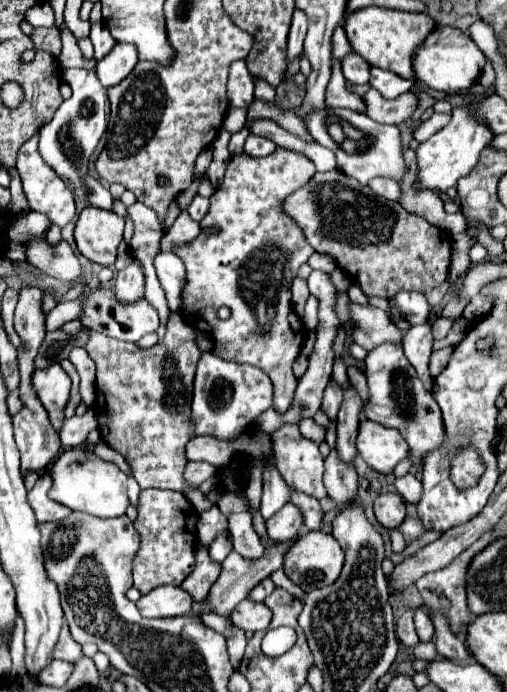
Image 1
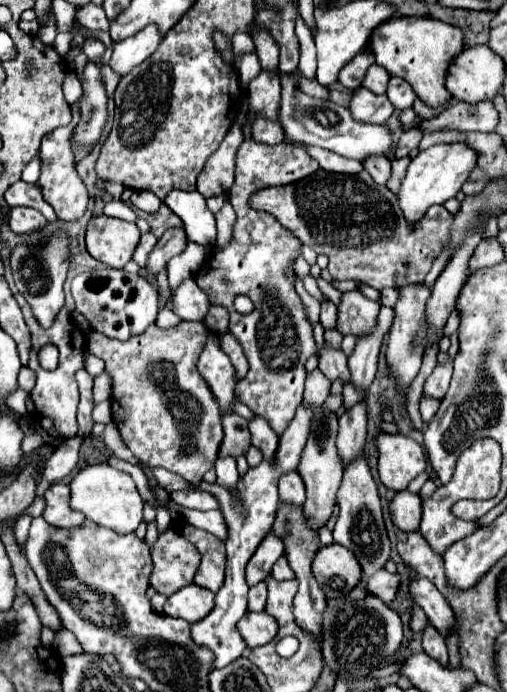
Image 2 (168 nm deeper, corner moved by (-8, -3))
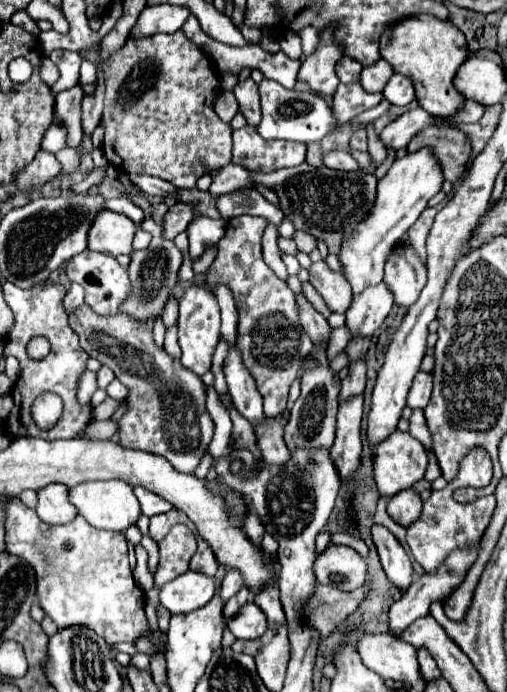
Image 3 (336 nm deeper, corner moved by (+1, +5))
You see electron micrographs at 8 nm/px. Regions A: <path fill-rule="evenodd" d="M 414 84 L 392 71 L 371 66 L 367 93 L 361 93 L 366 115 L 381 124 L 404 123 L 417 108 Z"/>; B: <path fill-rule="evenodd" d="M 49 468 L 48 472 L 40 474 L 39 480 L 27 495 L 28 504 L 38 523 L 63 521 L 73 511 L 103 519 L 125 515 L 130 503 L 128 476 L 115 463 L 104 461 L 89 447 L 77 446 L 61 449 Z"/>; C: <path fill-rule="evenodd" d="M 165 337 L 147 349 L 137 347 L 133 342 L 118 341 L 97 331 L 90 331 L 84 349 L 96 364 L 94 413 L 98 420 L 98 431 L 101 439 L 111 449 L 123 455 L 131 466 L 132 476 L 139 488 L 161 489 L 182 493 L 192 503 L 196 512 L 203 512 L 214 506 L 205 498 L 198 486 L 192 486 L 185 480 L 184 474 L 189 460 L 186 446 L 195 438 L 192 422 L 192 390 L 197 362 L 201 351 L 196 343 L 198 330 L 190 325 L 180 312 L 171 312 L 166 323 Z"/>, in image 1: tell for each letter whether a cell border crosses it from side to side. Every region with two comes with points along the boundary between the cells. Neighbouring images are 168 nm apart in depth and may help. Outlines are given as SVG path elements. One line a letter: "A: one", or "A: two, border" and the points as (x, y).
A: two, border (367, 87), (375, 88), (385, 98), (395, 98), (403, 92), (412, 90)
B: two, border (49, 471), (52, 485), (48, 490), (48, 496), (52, 500), (64, 504), (72, 511)
C: one

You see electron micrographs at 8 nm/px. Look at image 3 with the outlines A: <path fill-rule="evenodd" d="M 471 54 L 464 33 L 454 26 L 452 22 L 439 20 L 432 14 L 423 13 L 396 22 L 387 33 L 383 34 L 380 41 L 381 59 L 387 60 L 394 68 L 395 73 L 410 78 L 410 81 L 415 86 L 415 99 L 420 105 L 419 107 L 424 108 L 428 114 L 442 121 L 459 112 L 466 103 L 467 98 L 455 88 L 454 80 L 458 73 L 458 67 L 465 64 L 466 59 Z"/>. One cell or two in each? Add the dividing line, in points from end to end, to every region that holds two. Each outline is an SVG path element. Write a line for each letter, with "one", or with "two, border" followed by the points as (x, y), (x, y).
A: one

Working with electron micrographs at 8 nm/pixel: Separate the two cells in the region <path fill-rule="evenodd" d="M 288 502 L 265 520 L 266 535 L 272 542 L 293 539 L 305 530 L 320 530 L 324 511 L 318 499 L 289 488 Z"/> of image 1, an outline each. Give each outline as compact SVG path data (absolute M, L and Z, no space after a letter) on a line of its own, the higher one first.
M289 488L290 497L288 502L295 505L299 512L303 514L305 530L320 530L324 511L319 505L318 499L307 496L306 493Z
M287 502L279 512L265 520L265 528L268 540L274 543L296 538L305 531L303 514Z

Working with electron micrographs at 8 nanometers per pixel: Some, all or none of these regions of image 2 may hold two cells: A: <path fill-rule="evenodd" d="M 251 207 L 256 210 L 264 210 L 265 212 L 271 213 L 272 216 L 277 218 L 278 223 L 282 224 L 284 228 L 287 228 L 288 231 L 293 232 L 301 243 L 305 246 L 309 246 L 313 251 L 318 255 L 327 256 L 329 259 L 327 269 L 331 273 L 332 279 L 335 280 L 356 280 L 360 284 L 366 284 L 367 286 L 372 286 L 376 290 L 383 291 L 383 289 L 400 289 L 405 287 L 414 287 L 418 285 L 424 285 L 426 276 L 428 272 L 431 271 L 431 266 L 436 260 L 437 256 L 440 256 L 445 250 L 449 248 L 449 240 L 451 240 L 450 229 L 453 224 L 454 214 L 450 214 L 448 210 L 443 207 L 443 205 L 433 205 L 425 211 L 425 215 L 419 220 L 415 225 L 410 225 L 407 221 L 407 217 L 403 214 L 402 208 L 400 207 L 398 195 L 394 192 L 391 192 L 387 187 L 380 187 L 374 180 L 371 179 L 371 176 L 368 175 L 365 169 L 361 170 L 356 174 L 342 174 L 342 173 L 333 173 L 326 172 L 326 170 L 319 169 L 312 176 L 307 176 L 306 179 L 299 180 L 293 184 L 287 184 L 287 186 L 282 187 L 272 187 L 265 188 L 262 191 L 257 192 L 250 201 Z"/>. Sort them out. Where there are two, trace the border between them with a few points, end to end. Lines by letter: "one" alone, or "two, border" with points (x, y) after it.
A: one

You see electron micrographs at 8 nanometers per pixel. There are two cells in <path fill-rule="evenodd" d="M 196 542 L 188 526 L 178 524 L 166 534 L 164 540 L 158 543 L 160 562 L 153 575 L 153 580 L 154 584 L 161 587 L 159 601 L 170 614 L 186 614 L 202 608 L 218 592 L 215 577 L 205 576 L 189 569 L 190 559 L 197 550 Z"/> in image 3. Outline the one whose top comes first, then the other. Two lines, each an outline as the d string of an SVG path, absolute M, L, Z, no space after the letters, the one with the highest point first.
M175 525L164 540L158 543L160 562L153 575L154 584L164 586L166 582L171 582L189 570L190 559L197 550L196 542L188 526Z
M189 569L161 586L159 601L170 614L186 614L205 606L217 592L215 577Z

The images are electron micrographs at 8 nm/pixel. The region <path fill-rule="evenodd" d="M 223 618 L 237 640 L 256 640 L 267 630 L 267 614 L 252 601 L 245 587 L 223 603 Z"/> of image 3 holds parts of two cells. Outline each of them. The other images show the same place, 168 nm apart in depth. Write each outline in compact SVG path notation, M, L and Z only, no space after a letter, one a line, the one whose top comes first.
M245 587L241 588L237 594L228 599L226 603L223 603L223 618L227 621L229 618L236 616L236 613L242 608L242 605L251 602L251 600L251 593Z
M251 600L227 620L227 628L237 640L256 640L267 630L267 614Z

